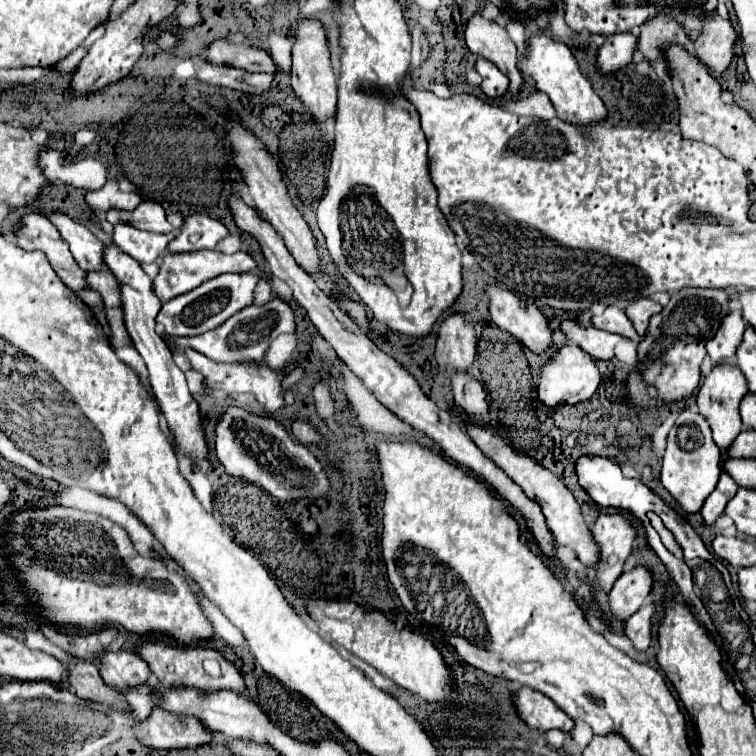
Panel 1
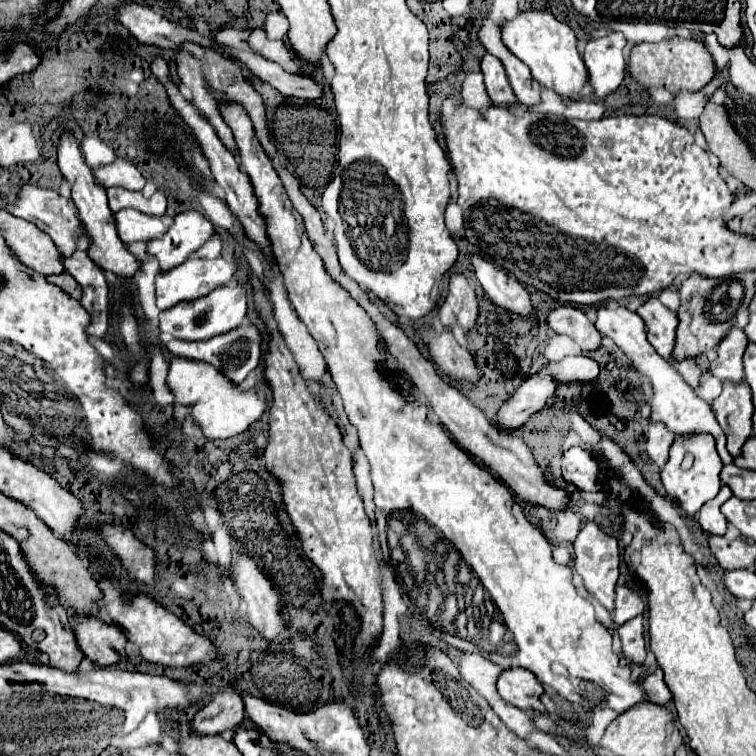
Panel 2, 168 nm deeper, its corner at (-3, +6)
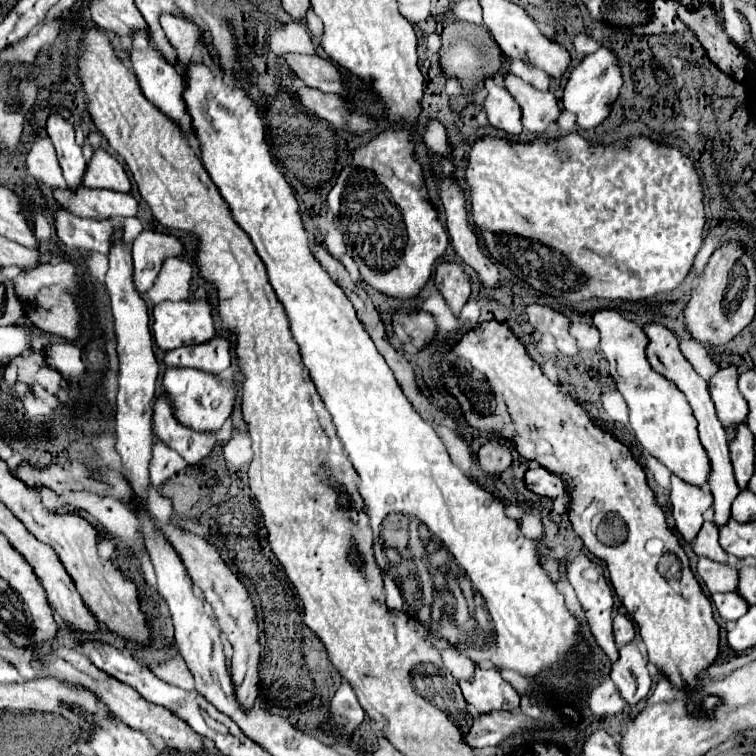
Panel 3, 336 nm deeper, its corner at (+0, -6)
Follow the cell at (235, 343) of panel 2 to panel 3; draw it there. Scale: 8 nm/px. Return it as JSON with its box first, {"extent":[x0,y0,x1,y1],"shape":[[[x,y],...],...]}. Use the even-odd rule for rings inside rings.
{"extent":[163,368,235,430],"shape":[[[167,368],[163,376],[163,388],[169,396],[175,418],[193,430],[219,430],[235,406],[235,380],[227,376],[209,376],[209,372],[197,372],[195,368]]]}

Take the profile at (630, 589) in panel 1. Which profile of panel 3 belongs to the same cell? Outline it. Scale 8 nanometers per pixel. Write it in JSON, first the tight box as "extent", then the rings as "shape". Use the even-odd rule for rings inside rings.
{"extent":[613,614,635,646],"shape":[[[615,614],[613,616],[613,634],[617,646],[623,646],[627,642],[633,642],[635,638],[635,626],[625,614]]]}

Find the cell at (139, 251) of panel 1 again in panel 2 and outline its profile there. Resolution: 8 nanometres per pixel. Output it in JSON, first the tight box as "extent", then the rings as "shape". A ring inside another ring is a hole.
{"extent":[114,208,168,244],"shape":[[[124,208],[120,212],[114,212],[114,224],[124,244],[130,244],[136,240],[146,242],[146,240],[152,240],[152,236],[162,236],[168,230],[160,218],[140,214],[134,208]]]}

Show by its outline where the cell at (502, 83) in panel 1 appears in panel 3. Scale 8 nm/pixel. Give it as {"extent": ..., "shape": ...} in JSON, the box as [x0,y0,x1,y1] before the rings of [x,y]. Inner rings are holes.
{"extent":[485,78,523,136],"shape":[[[495,78],[485,80],[485,90],[487,90],[485,112],[487,112],[489,124],[507,132],[509,136],[519,134],[523,128],[521,126],[521,108],[513,100],[513,96]]]}

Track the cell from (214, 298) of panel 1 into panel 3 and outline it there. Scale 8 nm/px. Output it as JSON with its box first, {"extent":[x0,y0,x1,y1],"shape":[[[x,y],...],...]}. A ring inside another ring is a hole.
{"extent":[163,336,231,374],"shape":[[[215,336],[205,344],[175,348],[173,352],[163,354],[163,362],[167,366],[187,366],[219,374],[231,364],[231,336]]]}

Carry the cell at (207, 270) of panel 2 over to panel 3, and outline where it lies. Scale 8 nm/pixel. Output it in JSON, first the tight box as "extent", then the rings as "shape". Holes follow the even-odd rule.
{"extent":[153,296,215,352],"shape":[[[195,296],[191,300],[181,302],[159,302],[153,308],[153,338],[161,352],[173,350],[183,344],[199,344],[207,342],[215,336],[215,320],[213,320],[213,306],[207,296]]]}

